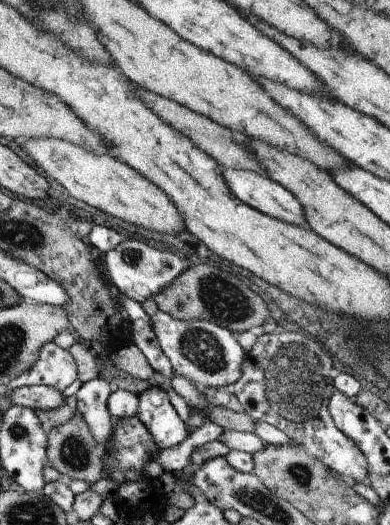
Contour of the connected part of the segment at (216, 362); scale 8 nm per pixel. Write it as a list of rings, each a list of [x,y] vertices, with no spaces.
[[[161,310],[150,318],[153,333],[163,353],[169,357],[175,376],[186,377],[204,388],[224,387],[225,389],[230,389],[231,385],[242,377],[242,366],[247,351],[239,343],[236,332],[207,320],[175,319],[174,316]]]

